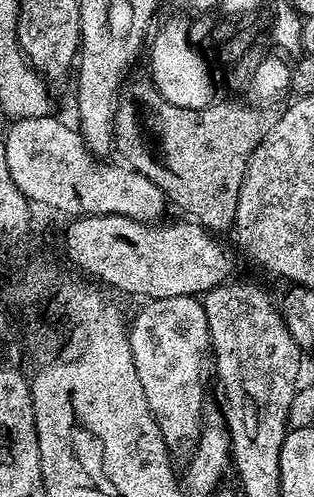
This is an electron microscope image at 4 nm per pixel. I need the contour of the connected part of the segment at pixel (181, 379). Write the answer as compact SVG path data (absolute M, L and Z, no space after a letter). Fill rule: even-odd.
M192 295L151 299L143 304L134 315L134 323L132 319L128 327L132 361L136 365L136 373L140 376L144 397L148 397L148 409L152 409L154 419L160 425L160 433L164 437L166 447L175 460L186 461L194 452L194 447L198 444L198 433L204 426L202 398L205 397L206 391L202 388L202 362L205 359L207 362L208 352L211 350L208 317L202 308L202 299Z

